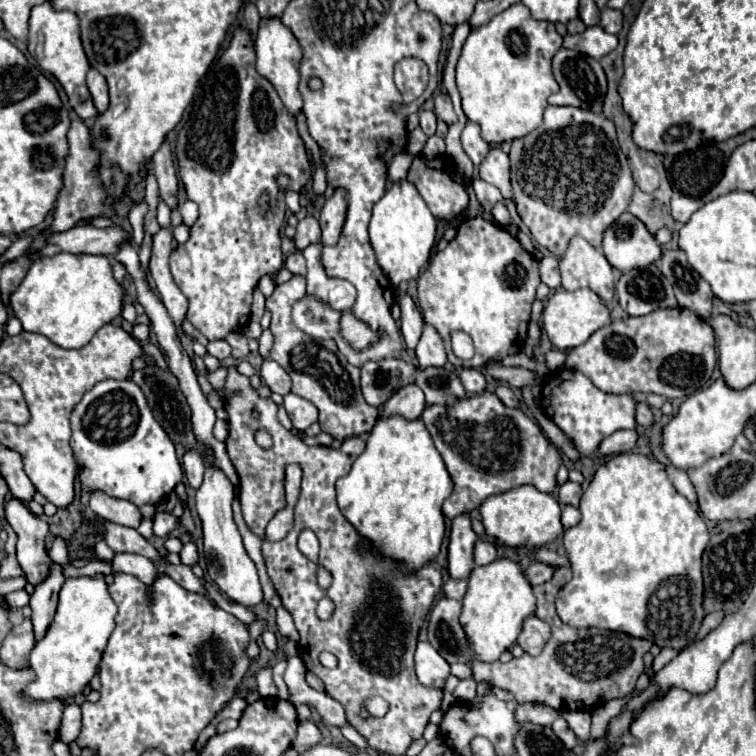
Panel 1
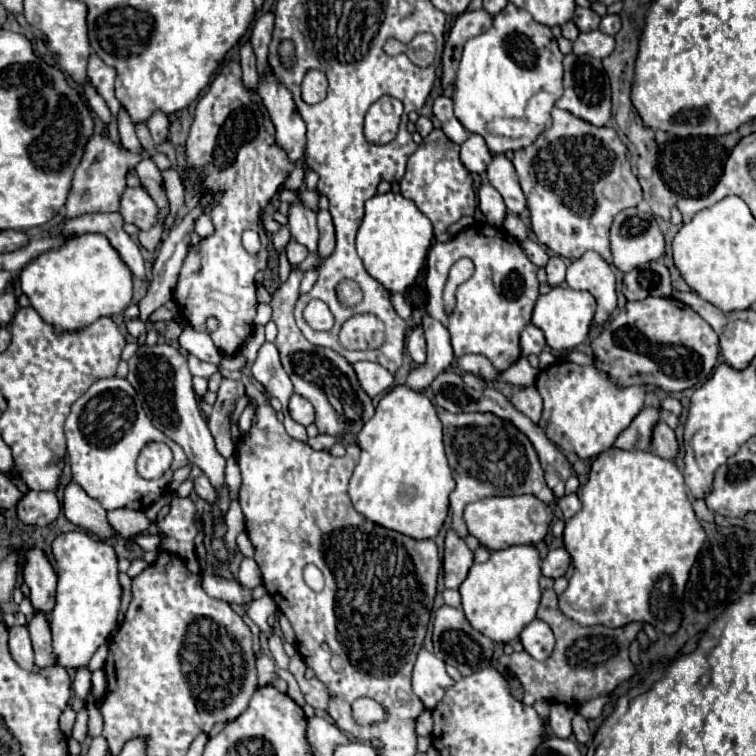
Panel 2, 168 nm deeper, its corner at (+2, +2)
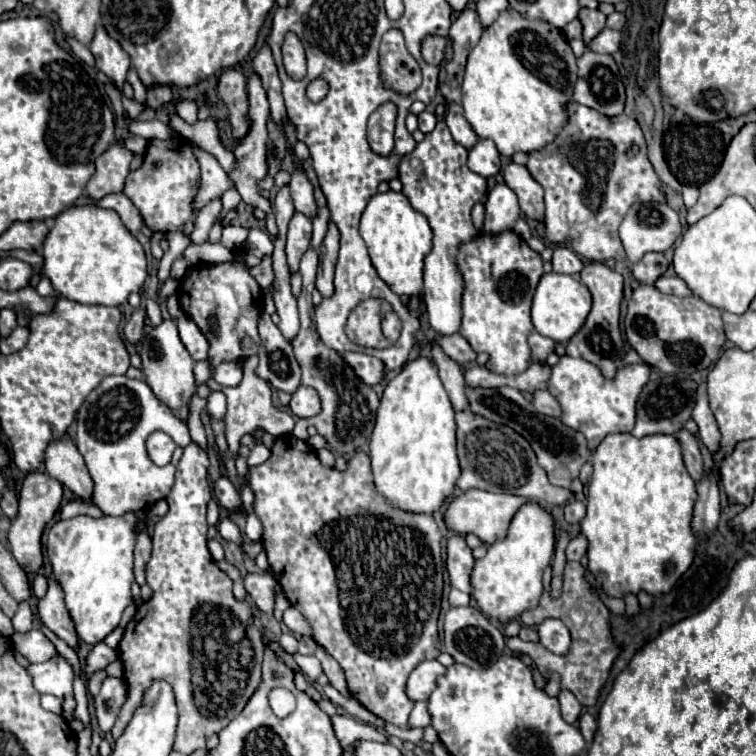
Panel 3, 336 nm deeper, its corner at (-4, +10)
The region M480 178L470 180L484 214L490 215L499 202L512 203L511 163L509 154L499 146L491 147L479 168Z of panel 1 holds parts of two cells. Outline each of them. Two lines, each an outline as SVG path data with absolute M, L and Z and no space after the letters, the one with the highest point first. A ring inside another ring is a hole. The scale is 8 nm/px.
M499 146L491 147L485 160L479 168L480 178L488 182L502 193L504 201L512 203L513 191L511 186L511 163L509 154L504 152Z
M470 180L470 184L475 190L475 194L478 197L477 200L482 205L484 214L490 215L492 207L504 201L504 197L502 197L500 190L498 190L496 186L485 182L485 180Z

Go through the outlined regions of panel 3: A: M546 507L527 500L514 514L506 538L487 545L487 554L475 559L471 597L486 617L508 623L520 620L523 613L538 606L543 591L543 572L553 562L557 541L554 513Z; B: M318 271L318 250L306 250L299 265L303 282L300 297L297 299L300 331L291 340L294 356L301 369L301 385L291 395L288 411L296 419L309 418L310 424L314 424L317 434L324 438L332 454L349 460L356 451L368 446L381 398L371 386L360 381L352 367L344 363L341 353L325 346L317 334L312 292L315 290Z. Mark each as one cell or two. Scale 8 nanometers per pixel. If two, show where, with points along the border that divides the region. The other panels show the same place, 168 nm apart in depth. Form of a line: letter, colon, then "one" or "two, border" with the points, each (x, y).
A: one
B: two, border (301, 385), (313, 388), (319, 396), (321, 403), (318, 413), (309, 418)

